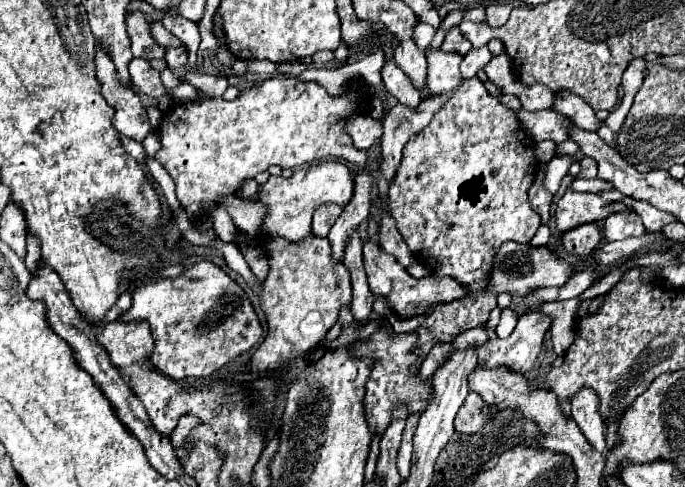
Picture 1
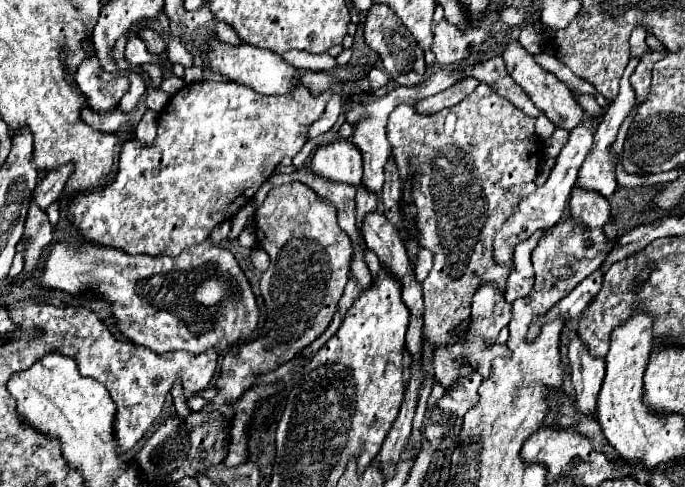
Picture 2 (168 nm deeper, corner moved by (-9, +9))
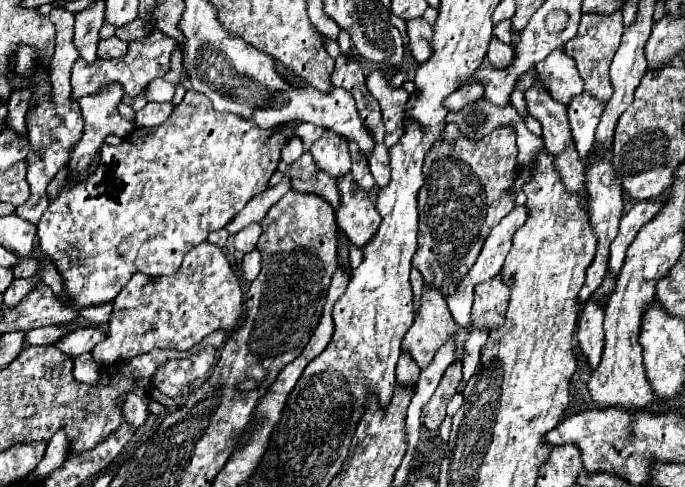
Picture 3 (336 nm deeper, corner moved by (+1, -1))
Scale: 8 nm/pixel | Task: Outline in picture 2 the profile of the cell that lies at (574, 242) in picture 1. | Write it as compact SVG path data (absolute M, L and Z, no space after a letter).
M579 185L573 187L571 199L569 199L569 209L575 217L575 221L583 221L587 229L603 229L603 225L609 219L609 201L593 191L593 189L581 189Z

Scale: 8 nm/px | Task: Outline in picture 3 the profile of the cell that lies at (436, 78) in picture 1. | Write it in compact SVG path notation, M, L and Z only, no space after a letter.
M425 19L407 21L407 33L409 33L409 47L415 57L415 61L423 63L433 55L433 47L429 47L429 35L433 35L433 27Z

